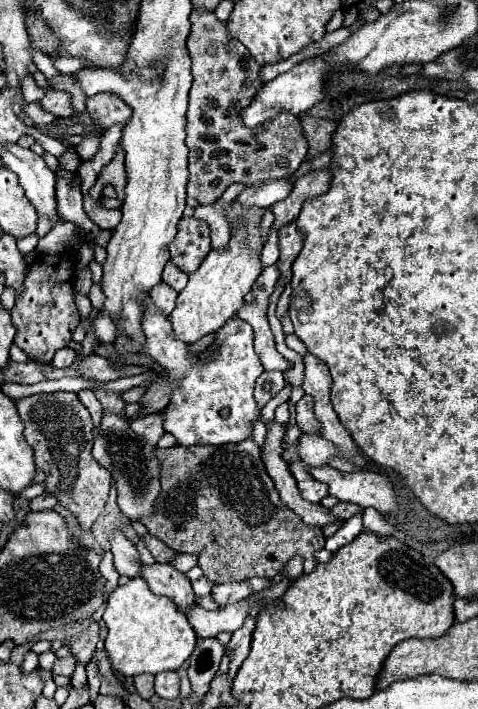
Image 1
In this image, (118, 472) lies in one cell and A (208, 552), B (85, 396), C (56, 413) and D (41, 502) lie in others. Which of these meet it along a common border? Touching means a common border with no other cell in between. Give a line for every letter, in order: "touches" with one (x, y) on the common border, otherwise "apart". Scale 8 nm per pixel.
A: touches (160, 485)
B: touches (100, 420)
C: touches (96, 460)
D: apart

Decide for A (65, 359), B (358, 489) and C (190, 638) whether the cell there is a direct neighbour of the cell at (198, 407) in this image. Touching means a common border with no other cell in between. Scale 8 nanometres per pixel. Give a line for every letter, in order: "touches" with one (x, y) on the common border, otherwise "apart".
A: apart
B: apart
C: apart

